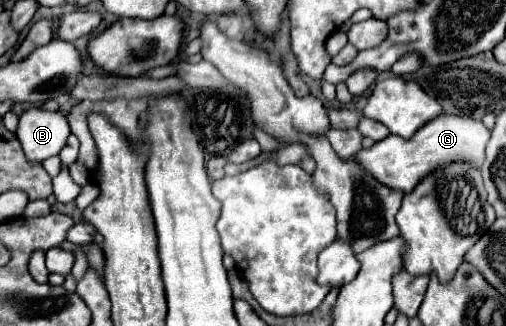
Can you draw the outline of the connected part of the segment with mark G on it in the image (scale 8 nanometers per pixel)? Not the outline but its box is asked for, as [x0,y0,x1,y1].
[353,114,489,192]

